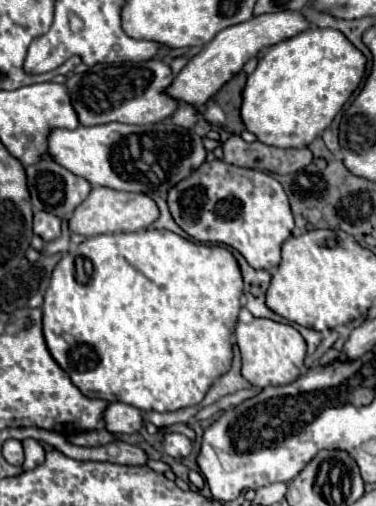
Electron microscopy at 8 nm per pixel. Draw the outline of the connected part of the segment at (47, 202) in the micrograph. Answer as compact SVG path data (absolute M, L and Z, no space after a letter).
M49 158L27 166L25 174L31 204L37 210L47 210L59 218L69 218L91 190L87 180L67 172L67 168Z

